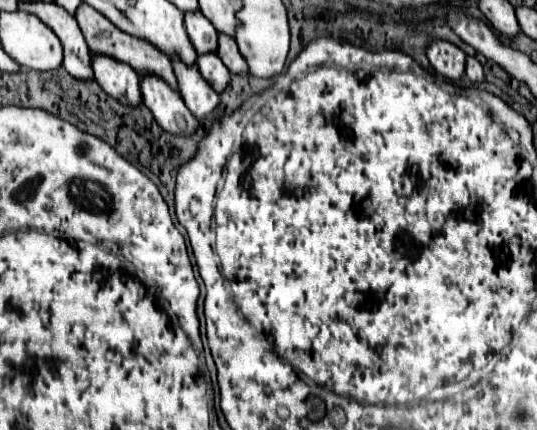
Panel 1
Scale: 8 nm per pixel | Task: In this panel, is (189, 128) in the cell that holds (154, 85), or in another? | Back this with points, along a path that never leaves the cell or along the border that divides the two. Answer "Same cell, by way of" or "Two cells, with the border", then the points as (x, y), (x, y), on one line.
Same cell, by way of (166, 94), (190, 120)

